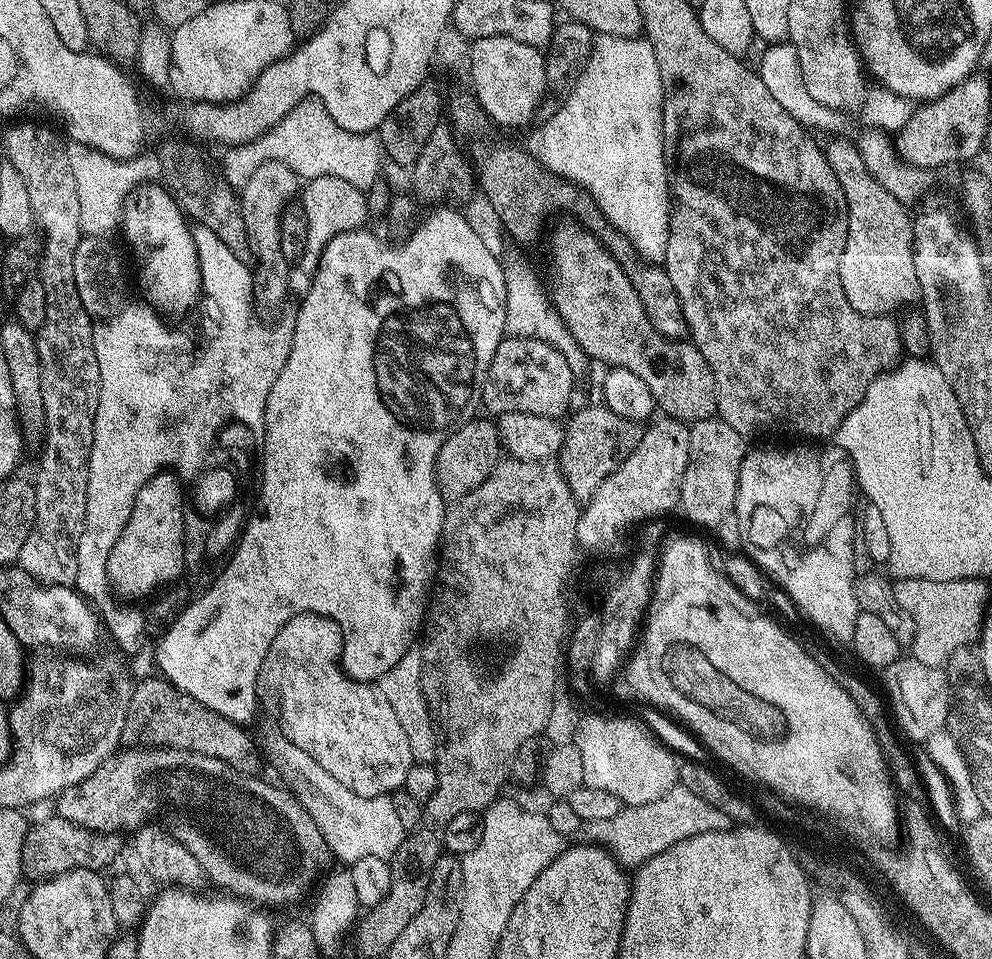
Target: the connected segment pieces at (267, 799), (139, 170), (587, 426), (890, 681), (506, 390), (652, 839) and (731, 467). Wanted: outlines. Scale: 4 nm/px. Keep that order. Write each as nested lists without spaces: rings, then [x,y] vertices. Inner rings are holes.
[[[125,747],[117,751],[103,760],[90,778],[82,778],[82,782],[55,797],[55,815],[95,832],[114,832],[124,828],[143,828],[161,812],[167,831],[179,844],[186,846],[194,858],[198,858],[209,881],[212,879],[222,887],[219,889],[257,906],[288,904],[298,899],[316,868],[322,867],[330,857],[330,844],[317,817],[315,820],[286,789],[268,780],[255,780],[252,774],[245,774],[218,758],[194,750],[136,747],[140,748]]]
[[[74,142],[68,149],[79,186],[79,202],[82,206],[80,225],[84,236],[104,238],[110,235],[108,233],[121,223],[124,201],[131,192],[143,182],[156,182],[165,175],[160,157],[154,152],[144,152],[126,161],[119,161],[85,144]]]
[[[603,403],[578,408],[567,417],[558,467],[577,501],[586,502],[594,490],[598,490],[598,486],[602,486],[602,482],[606,482],[606,478],[610,478],[610,474],[614,474],[614,470],[618,470],[620,463],[632,453],[638,439],[638,428],[633,421],[622,418],[622,414],[614,414],[614,410]]]
[[[901,658],[883,669],[884,684],[888,687],[886,700],[895,723],[912,740],[927,741],[930,734],[941,731],[950,720],[950,685],[943,667],[928,666],[911,658]]]
[[[505,335],[486,370],[478,396],[482,404],[484,400],[485,410],[492,412],[488,414],[521,412],[560,418],[573,407],[572,387],[576,380],[572,376],[570,362],[554,346],[529,336]]]
[[[677,786],[666,790],[662,798],[654,798],[654,802],[621,807],[614,818],[587,821],[586,832],[588,828],[587,839],[605,848],[620,863],[621,868],[635,870],[654,854],[670,850],[670,846],[686,838],[711,832],[726,832],[733,824],[733,820],[726,818],[722,810],[717,810],[715,806],[710,806],[710,802],[698,798],[694,790]]]
[[[713,418],[711,420],[698,420],[689,427],[690,442],[688,443],[688,461],[686,462],[686,474],[682,478],[680,487],[679,511],[684,511],[688,520],[701,524],[704,528],[715,529],[722,522],[722,518],[733,515],[736,507],[736,479],[740,473],[740,462],[746,451],[745,437],[741,436],[734,426],[730,426],[725,420]]]

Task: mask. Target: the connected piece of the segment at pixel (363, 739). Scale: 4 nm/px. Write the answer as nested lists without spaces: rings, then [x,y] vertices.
[[[297,612],[294,618],[274,634],[270,650],[262,662],[260,682],[261,693],[272,691],[276,699],[276,712],[280,715],[279,731],[284,733],[294,746],[306,750],[314,762],[318,762],[329,774],[334,774],[338,782],[350,786],[363,796],[385,796],[403,789],[406,774],[414,763],[410,754],[410,742],[402,730],[386,694],[375,683],[354,680],[342,667],[344,636],[340,627],[327,616],[313,612]]]

